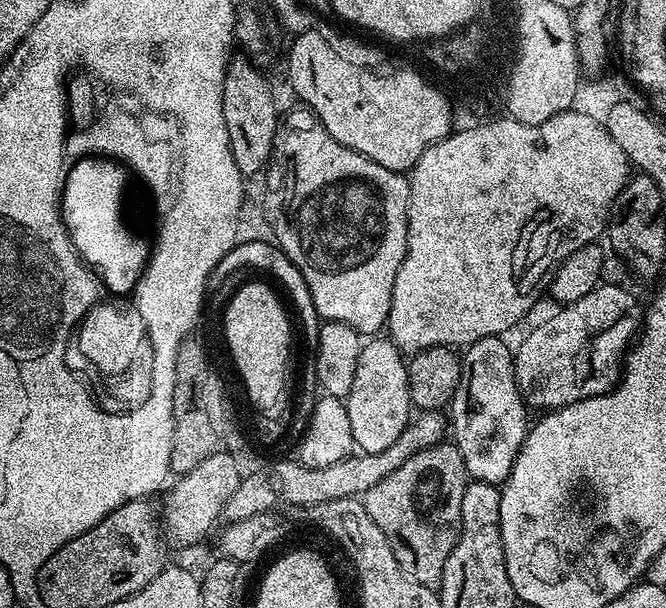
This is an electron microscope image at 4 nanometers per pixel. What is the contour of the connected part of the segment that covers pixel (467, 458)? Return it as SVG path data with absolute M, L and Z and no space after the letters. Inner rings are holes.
M487 336L478 342L467 345L460 356L460 377L454 390L454 398L450 405L450 436L456 449L462 454L462 462L466 466L472 480L481 480L500 486L512 473L514 462L518 458L518 450L522 446L524 436L529 430L530 409L520 396L516 385L516 361L513 349L508 349L507 339L499 336Z

